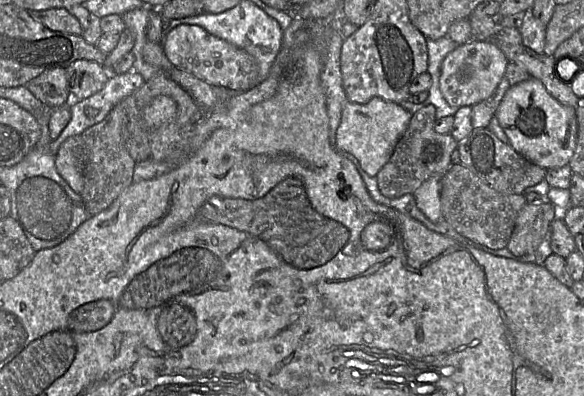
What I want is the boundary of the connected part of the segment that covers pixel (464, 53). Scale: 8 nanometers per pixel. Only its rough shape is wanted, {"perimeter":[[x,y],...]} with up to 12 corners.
{"perimeter":[[470,40],[443,60],[452,107],[489,98],[509,61],[492,41]]}

